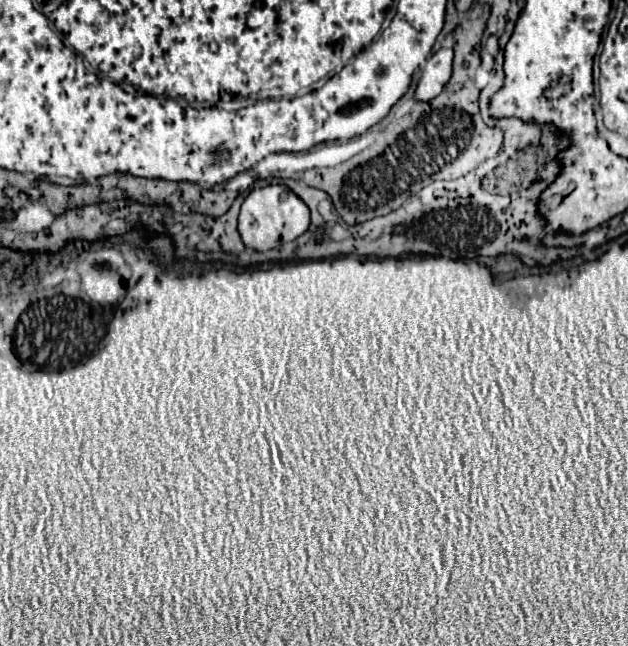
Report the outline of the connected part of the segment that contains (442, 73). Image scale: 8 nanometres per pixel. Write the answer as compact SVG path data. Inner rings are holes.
M439 49L427 59L415 89L417 101L427 103L443 91L443 87L451 77L451 63L453 63L453 49Z

